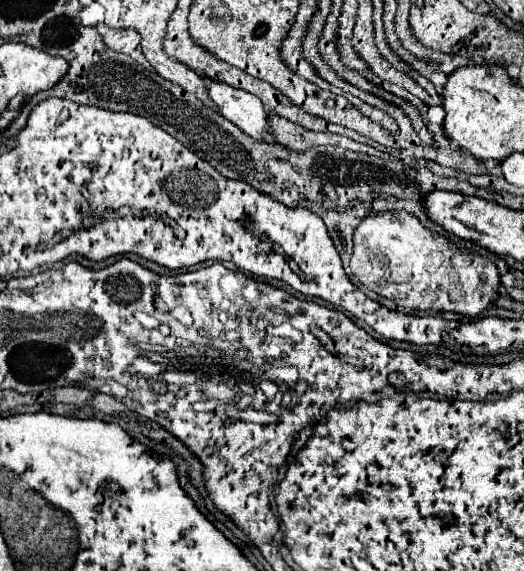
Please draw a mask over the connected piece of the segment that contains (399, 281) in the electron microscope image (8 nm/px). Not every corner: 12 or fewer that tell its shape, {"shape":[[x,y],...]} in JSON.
{"shape":[[405,210],[361,218],[351,272],[409,310],[477,318],[495,262]]}

